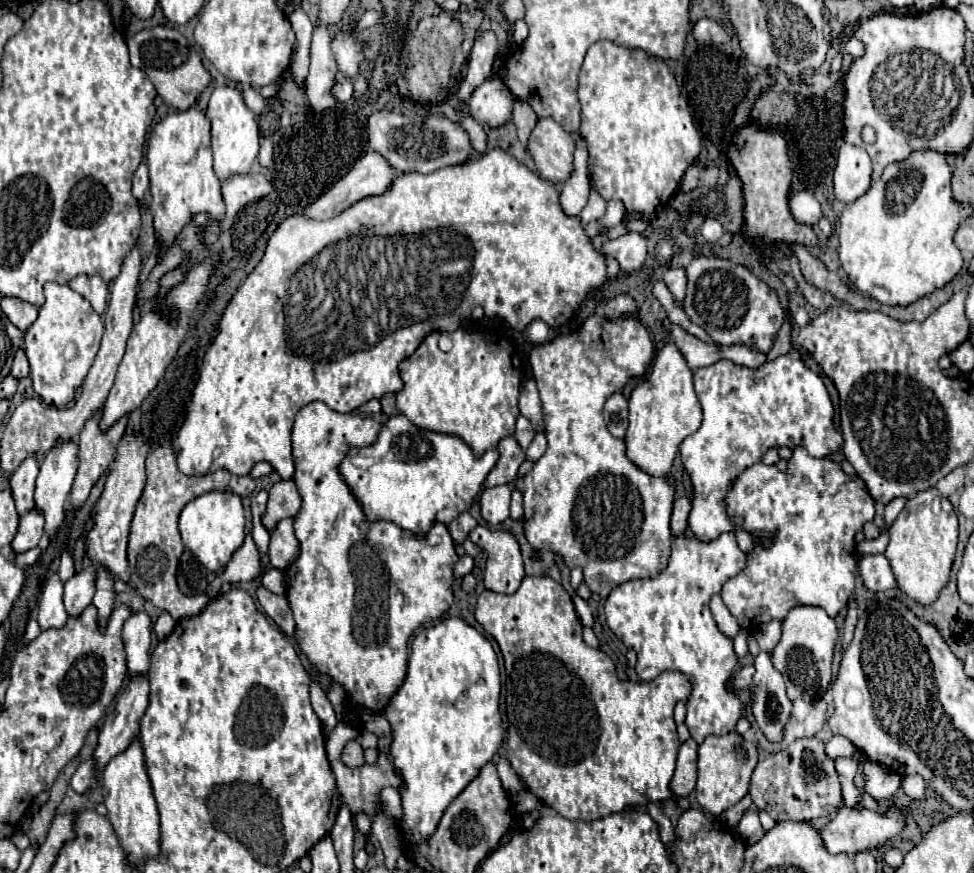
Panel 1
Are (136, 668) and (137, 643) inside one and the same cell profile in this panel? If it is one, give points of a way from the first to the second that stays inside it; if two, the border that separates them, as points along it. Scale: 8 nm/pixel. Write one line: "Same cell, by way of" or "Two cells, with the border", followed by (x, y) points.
Same cell, by way of (136, 656)

